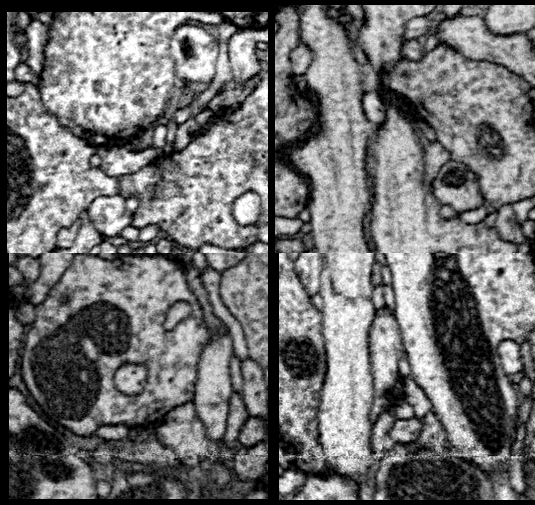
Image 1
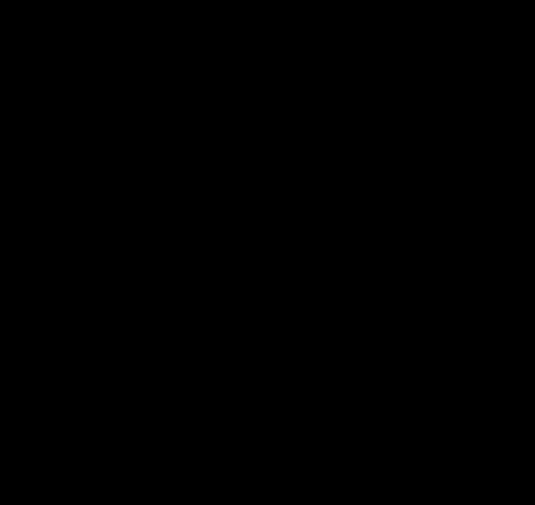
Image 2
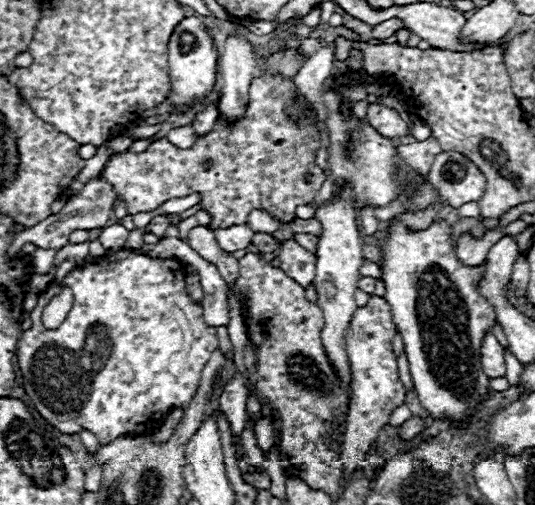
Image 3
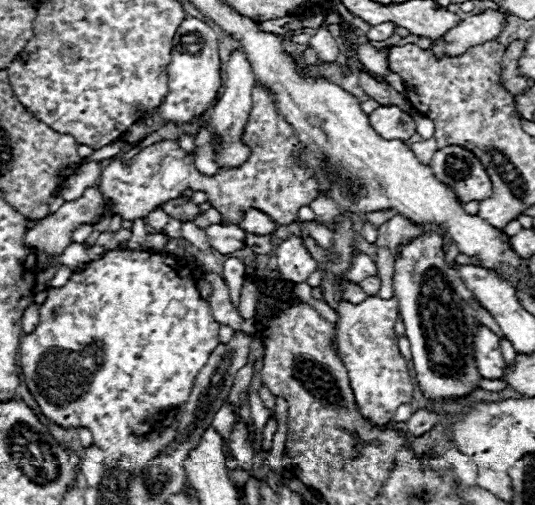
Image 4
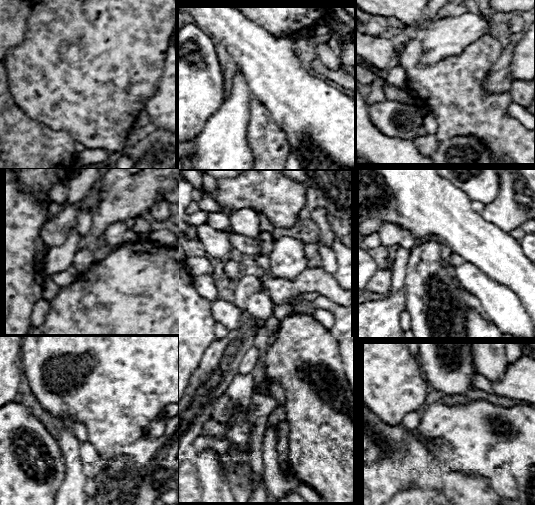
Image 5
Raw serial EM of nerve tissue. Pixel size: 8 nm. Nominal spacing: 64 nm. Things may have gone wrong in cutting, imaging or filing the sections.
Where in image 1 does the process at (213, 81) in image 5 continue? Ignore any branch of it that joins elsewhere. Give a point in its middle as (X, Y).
(196, 53)

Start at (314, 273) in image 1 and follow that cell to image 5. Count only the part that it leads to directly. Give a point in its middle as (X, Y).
(288, 260)

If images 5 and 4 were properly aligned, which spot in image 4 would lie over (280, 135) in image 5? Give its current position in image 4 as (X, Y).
(283, 127)

